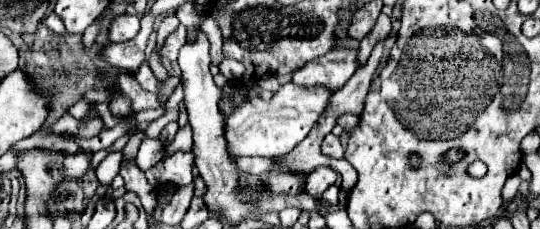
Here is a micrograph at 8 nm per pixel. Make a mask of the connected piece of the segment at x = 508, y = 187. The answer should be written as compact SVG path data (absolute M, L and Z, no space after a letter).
M512 175L512 177L506 181L504 189L502 189L504 207L508 207L508 203L510 203L510 201L516 197L516 193L518 193L518 187L520 187L520 177L518 177L518 175Z

